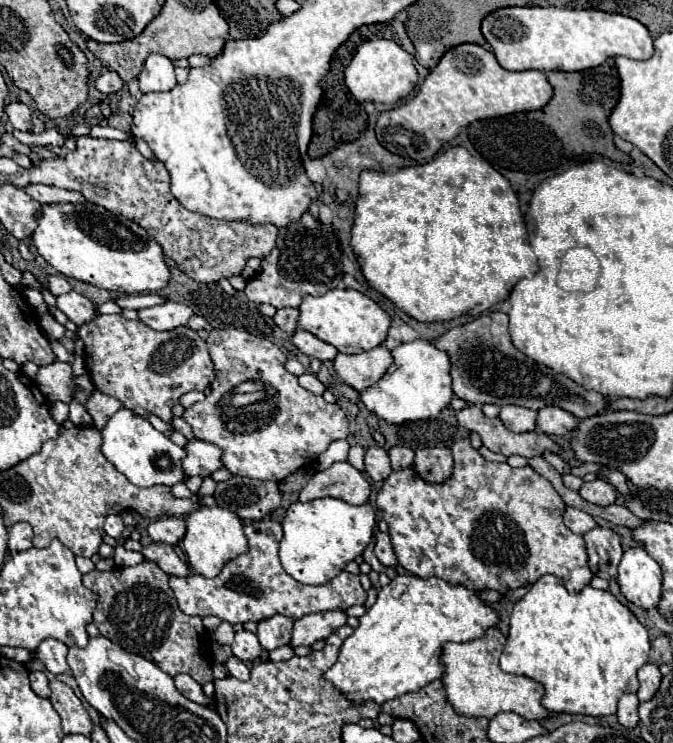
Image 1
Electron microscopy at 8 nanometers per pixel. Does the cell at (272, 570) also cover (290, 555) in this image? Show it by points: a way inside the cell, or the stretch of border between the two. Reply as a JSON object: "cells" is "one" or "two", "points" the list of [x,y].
{"cells":"two","points":[[282,523],[283,539],[280,539],[279,542],[278,555],[285,572],[297,582],[301,582],[301,584],[316,586]]}

